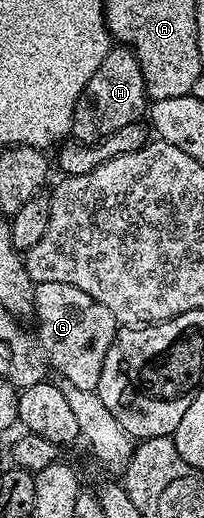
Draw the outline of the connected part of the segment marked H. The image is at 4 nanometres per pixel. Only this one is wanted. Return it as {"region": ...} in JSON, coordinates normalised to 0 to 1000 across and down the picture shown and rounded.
{"region":[[[608,89],[539,91],[525,112],[485,120],[485,135],[446,143],[446,158],[426,158],[407,181],[387,181],[368,197],[353,268],[407,278],[461,278],[564,259],[564,251],[686,234],[716,208],[711,160],[667,104],[652,95]]]}

